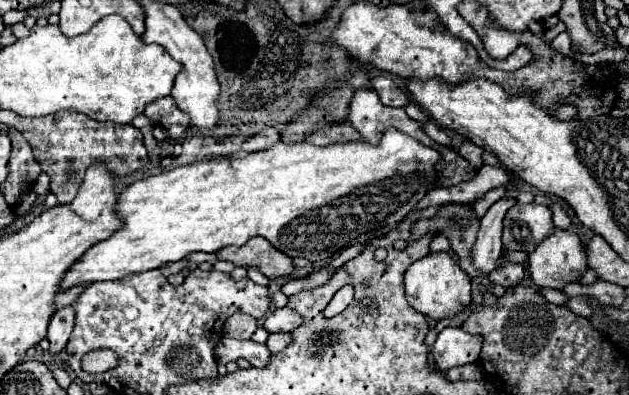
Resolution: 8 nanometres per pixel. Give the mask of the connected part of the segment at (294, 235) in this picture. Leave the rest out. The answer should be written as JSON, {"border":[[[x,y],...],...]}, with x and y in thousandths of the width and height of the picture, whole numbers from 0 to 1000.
{"border":[[[620,322],[614,332],[614,342],[607,347],[604,367],[601,372],[591,372],[585,357],[566,357],[566,362],[541,362],[541,367],[521,367],[521,372],[502,372],[496,362],[464,362],[464,367],[455,367],[448,357],[436,362],[429,377],[423,382],[413,382],[413,387],[391,387],[391,392],[378,392],[378,397],[337,397],[337,403],[321,403],[321,408],[312,408],[305,418],[293,418],[293,423],[280,423],[280,428],[270,428],[270,433],[258,433],[251,443],[242,443],[242,448],[232,448],[232,453],[223,453],[210,468],[203,468],[191,494],[188,494],[188,509],[184,509],[184,544],[191,544],[194,554],[194,580],[184,585],[175,605],[169,610],[159,610],[153,615],[149,625],[143,625],[127,661],[121,661],[108,686],[105,696],[99,701],[95,711],[95,727],[105,737],[105,732],[114,732],[121,722],[143,722],[149,711],[181,711],[181,706],[197,706],[203,696],[216,696],[216,691],[229,691],[229,686],[238,686],[238,681],[251,681],[264,666],[277,666],[277,661],[286,661],[293,656],[296,646],[302,641],[343,641],[350,635],[353,625],[362,625],[362,620],[388,620],[394,605],[401,600],[420,600],[426,605],[442,635],[461,646],[461,651],[483,651],[490,661],[496,661],[499,671],[509,671],[509,666],[518,666],[525,661],[537,635],[544,635],[547,625],[553,625],[560,610],[566,605],[579,605],[579,600],[588,600],[588,590],[595,585],[607,585],[604,575],[630,575],[639,554],[645,554],[652,544],[652,534],[661,524],[661,514],[677,494],[680,478],[687,478],[693,468],[693,433],[690,433],[690,418],[693,413],[693,382],[687,372],[668,372],[668,362],[652,347],[652,342],[642,342],[636,337],[630,322]]]}

